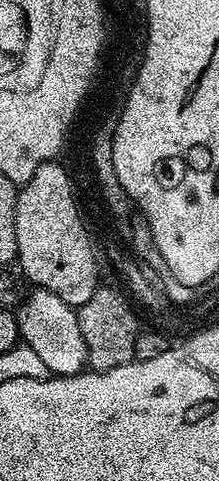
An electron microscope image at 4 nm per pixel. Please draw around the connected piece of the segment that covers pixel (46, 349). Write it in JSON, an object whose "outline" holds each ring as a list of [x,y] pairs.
{"outline":[[[32,288],[18,306],[17,316],[22,344],[33,347],[33,351],[45,363],[48,374],[71,377],[74,373],[84,372],[87,365],[87,348],[85,339],[81,339],[79,314],[72,305],[65,303],[65,299],[57,299],[53,291]]]}

